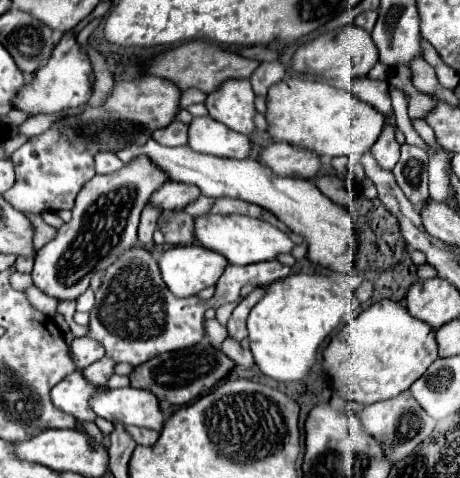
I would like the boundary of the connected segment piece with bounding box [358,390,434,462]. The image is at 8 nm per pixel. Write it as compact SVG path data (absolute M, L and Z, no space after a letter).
M406 390L406 392L402 392L402 394L394 396L394 398L380 400L380 402L374 402L370 406L364 406L358 416L360 416L364 428L372 436L376 436L376 440L380 440L380 444L384 444L384 450L388 452L392 462L402 460L404 456L408 456L434 430L434 420L414 400L410 390Z

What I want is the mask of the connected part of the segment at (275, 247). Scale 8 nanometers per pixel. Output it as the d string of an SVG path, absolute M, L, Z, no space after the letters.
M204 214L196 218L196 240L210 248L216 250L218 254L226 256L230 264L236 266L246 266L246 264L256 264L256 262L266 262L274 260L280 254L290 252L296 244L290 240L288 232L282 232L280 228L272 226L266 220L244 216L244 214L230 214L230 216L220 216L220 214Z

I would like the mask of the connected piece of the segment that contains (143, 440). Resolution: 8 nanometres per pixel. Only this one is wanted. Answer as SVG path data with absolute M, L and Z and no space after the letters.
M128 426L126 432L132 436L132 440L140 446L152 446L158 440L158 432L156 430L148 430L148 428L136 428L136 426Z

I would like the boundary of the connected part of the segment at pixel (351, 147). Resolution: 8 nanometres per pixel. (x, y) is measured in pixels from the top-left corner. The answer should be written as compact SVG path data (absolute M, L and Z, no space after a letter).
M288 76L268 90L266 100L270 136L274 140L312 148L324 158L348 156L350 160L360 160L360 156L366 154L378 140L386 124L386 118L374 106L358 100L348 90L334 88L324 80Z

